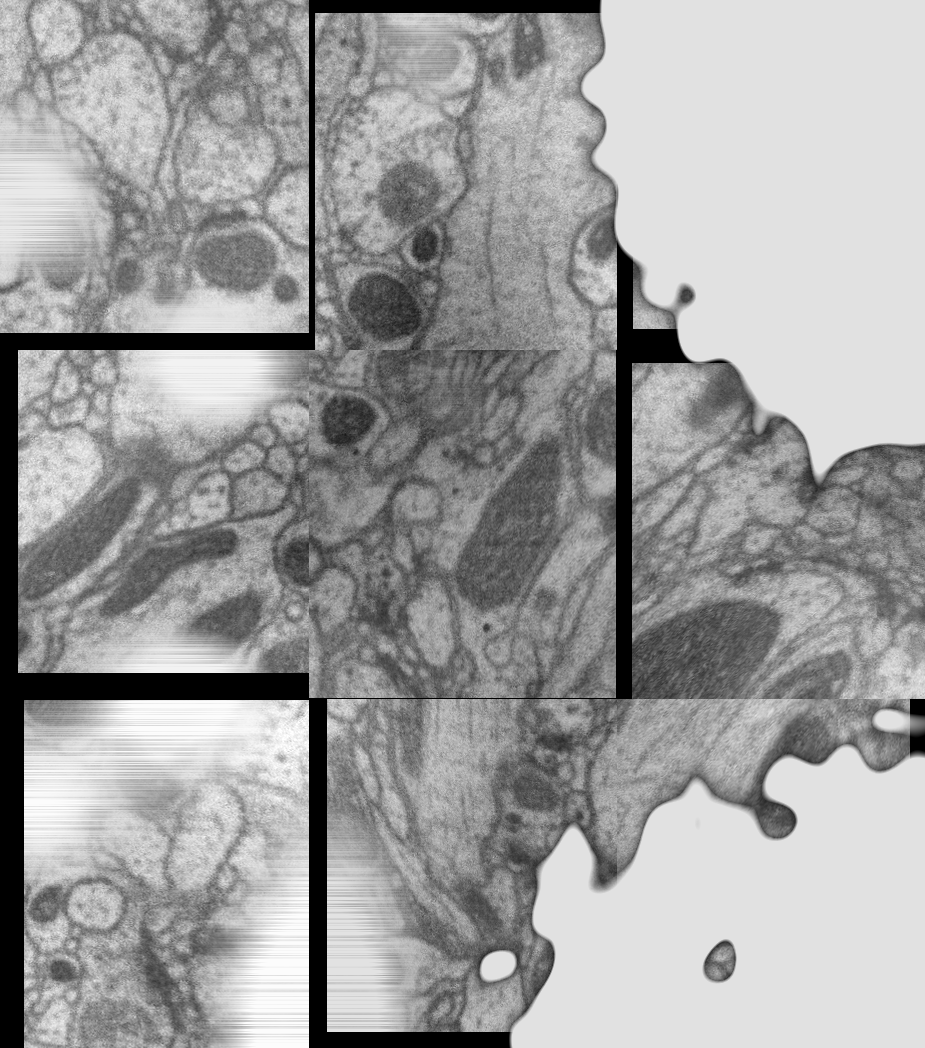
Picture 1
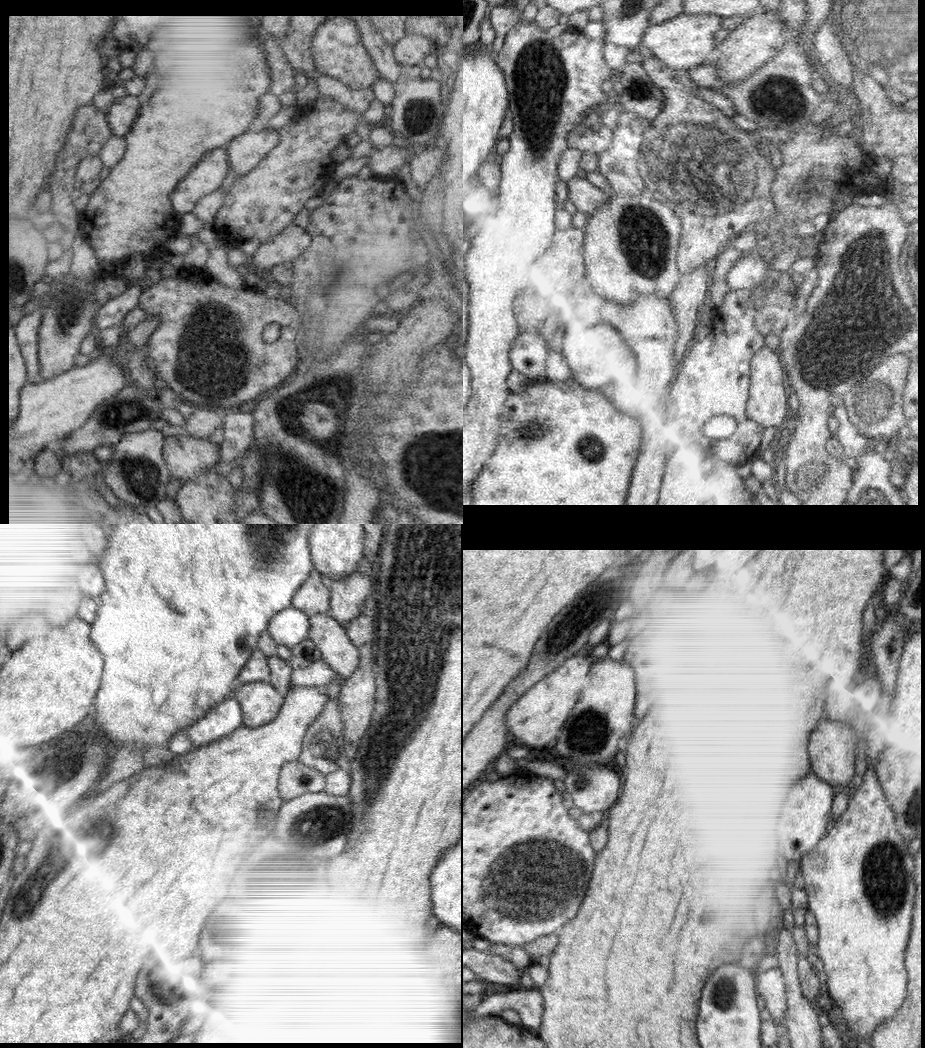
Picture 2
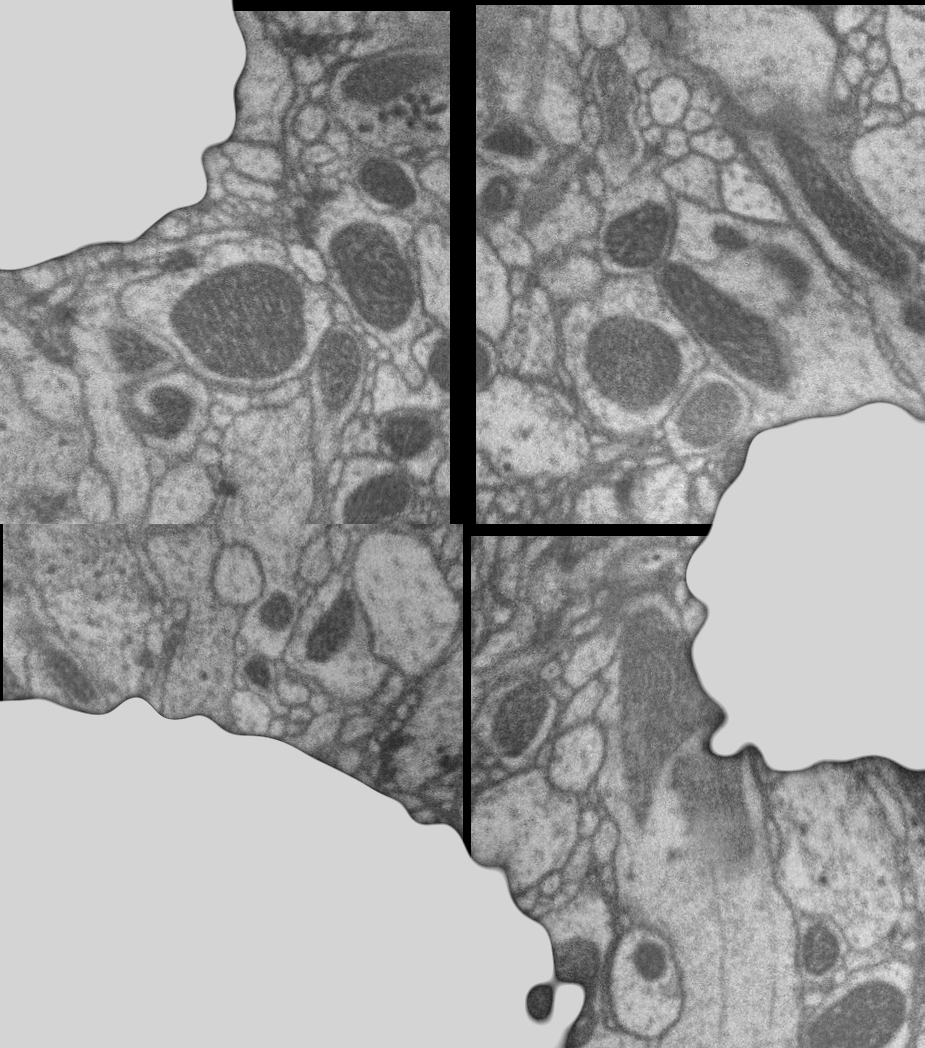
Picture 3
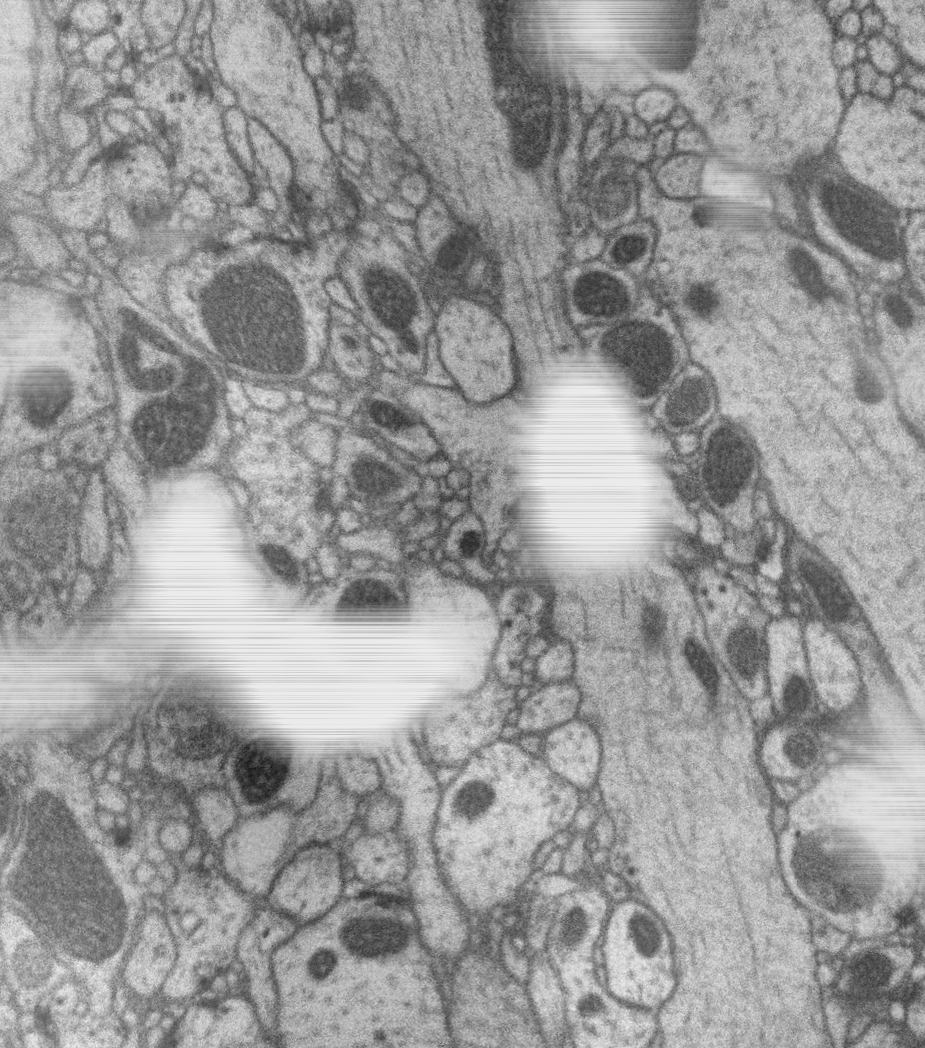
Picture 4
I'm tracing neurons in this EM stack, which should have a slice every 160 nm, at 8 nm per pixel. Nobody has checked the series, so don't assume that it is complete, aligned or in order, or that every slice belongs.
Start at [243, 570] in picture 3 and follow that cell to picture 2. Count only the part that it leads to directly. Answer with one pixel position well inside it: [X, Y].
[678, 43]

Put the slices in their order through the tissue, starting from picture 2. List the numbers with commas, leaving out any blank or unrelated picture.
2, 4, 1, 3

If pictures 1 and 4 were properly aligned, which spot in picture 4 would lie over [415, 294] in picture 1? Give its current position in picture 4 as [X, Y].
[833, 976]

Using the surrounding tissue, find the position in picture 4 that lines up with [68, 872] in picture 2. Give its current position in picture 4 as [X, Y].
[831, 350]

